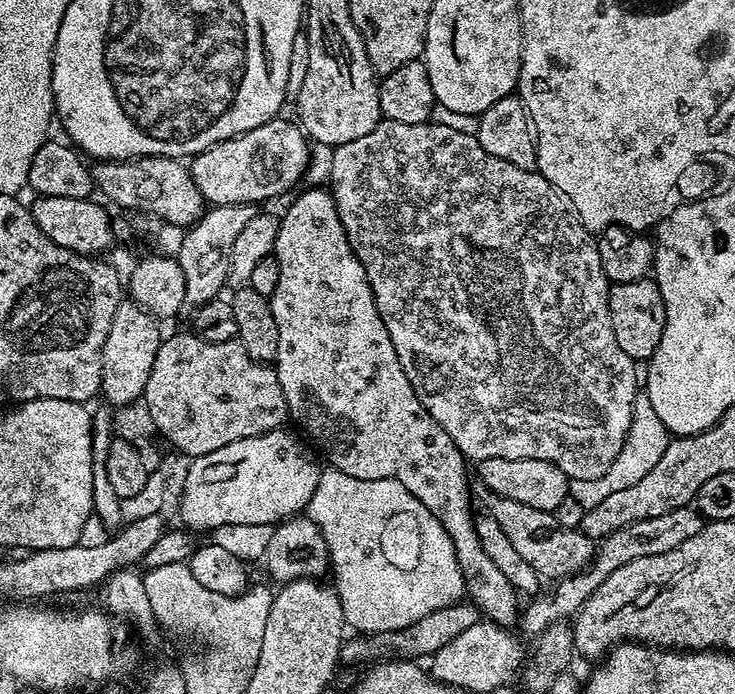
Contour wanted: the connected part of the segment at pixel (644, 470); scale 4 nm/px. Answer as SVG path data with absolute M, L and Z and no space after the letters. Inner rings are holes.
M638 396L635 400L634 410L631 414L630 430L624 439L622 450L618 452L613 465L606 470L602 478L596 480L571 480L569 481L569 497L576 500L585 511L598 506L603 499L613 495L616 491L626 490L640 482L658 464L670 439L670 433L658 418L654 408L647 398Z

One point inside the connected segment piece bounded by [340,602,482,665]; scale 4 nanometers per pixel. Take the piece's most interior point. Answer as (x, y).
(423, 638)

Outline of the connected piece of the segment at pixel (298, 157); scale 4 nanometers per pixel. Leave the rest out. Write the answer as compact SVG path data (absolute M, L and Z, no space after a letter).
M277 118L241 136L218 142L191 157L190 171L194 186L209 205L255 204L272 200L288 192L308 168L307 135L295 123Z

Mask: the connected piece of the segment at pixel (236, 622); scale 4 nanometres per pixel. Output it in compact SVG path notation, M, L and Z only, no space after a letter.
M186 562L160 566L147 571L143 577L150 608L163 629L169 630L172 624L180 624L180 628L188 628L188 638L192 633L200 632L200 636L208 636L208 643L202 646L203 649L212 648L216 632L244 632L244 636L256 636L256 648L261 648L267 615L275 596L273 589L255 583L238 596L215 593L199 583Z

